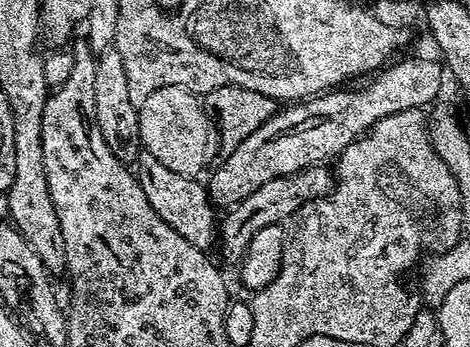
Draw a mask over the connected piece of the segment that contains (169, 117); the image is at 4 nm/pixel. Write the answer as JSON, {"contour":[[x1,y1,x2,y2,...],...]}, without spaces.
{"contour":[[160,87,138,110,138,136,141,148,156,155,168,171,176,171,181,177,199,176,198,172,206,165,206,156,212,153,212,122,202,102,195,94,180,87]]}

